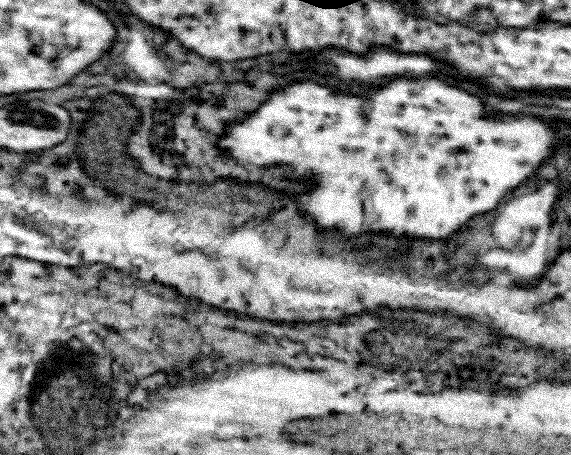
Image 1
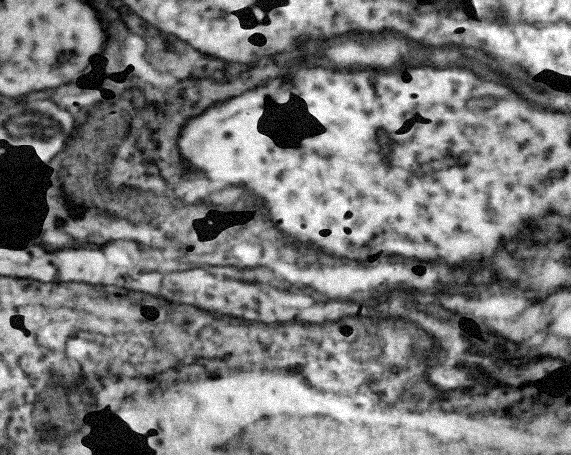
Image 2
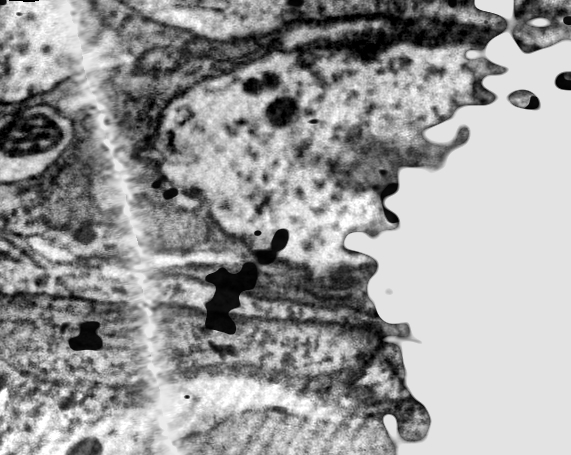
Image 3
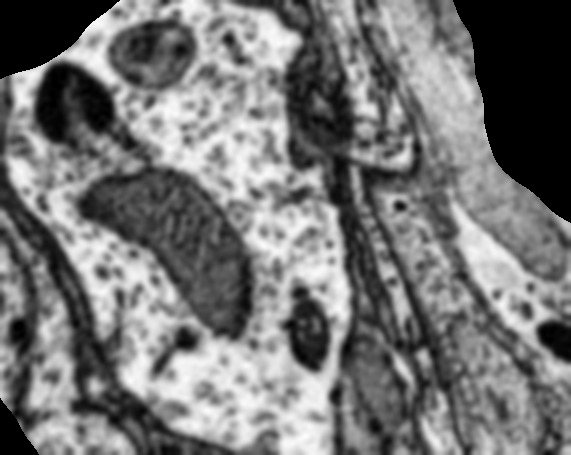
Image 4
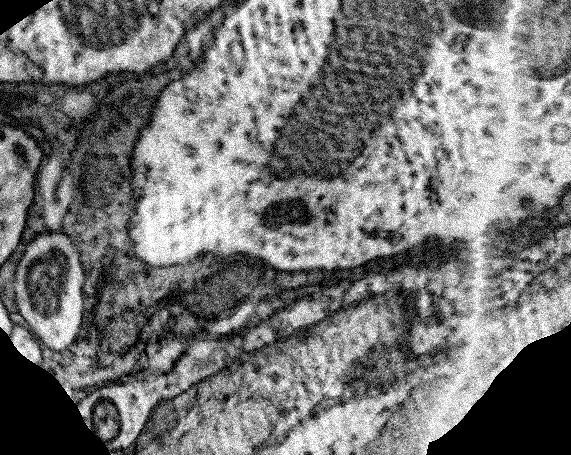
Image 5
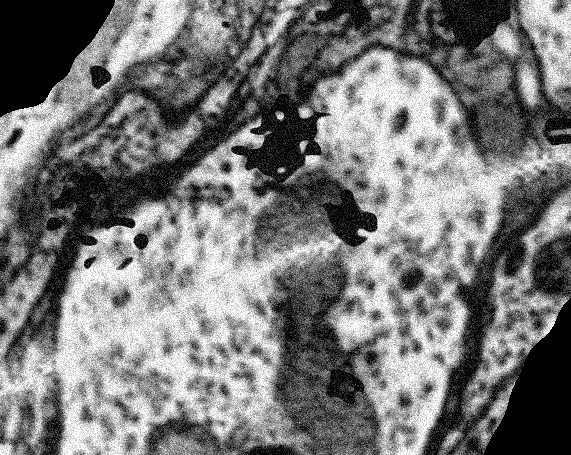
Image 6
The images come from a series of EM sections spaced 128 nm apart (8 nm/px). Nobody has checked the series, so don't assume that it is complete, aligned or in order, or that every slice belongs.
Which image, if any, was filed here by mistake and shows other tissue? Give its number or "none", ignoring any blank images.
none

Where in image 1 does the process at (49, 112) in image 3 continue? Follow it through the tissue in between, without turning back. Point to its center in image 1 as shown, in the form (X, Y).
(33, 125)

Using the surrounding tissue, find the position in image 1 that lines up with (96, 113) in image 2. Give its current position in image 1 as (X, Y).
(89, 107)

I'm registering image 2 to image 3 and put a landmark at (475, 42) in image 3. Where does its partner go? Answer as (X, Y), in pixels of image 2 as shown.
(477, 49)

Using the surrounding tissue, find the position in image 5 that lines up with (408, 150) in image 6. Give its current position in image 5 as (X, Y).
(176, 198)

